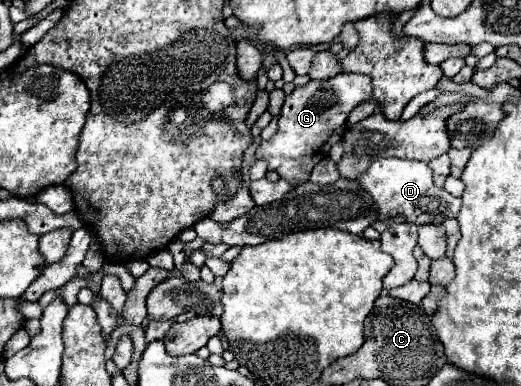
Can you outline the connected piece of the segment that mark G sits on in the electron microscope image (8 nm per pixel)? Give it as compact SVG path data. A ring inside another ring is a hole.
M340 72L328 80L310 80L306 86L294 88L294 92L286 96L286 102L282 106L282 114L278 118L278 132L272 136L272 140L258 146L256 156L264 158L268 162L268 170L276 170L282 180L290 184L306 182L312 168L328 156L332 144L342 140L348 114L370 96L370 78L350 72Z

